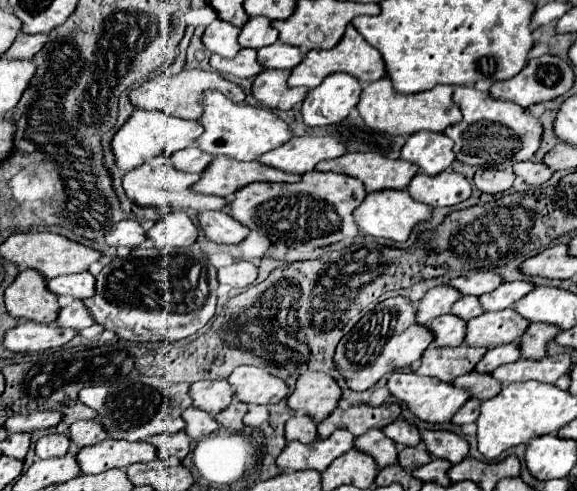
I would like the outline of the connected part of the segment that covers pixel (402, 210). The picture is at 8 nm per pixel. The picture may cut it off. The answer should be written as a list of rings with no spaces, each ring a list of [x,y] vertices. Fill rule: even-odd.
[[[380,191],[380,193],[370,193],[364,203],[354,211],[354,219],[358,229],[362,229],[366,235],[372,237],[384,237],[384,239],[392,239],[392,241],[406,241],[412,233],[412,229],[422,223],[422,221],[430,221],[432,217],[432,209],[416,199],[410,197],[408,191]]]

